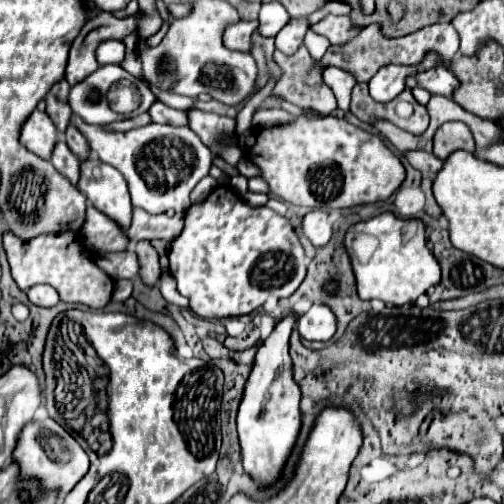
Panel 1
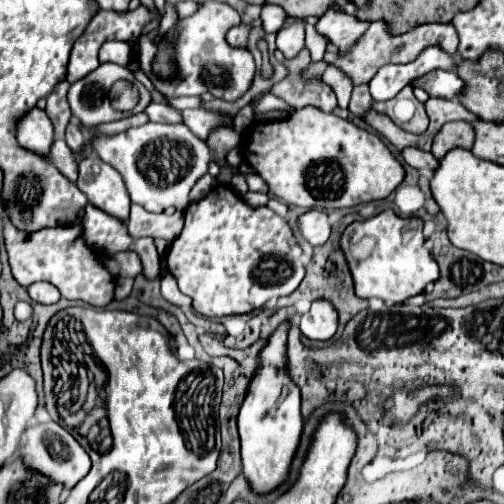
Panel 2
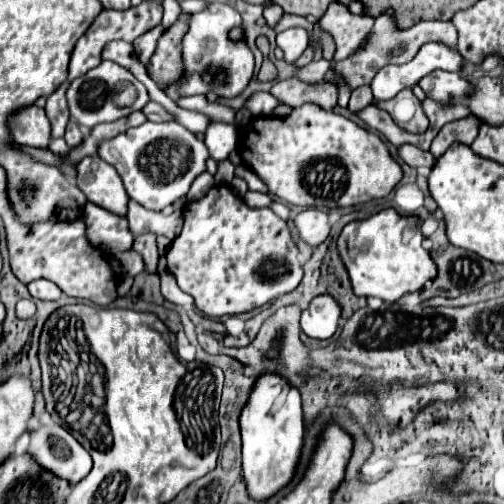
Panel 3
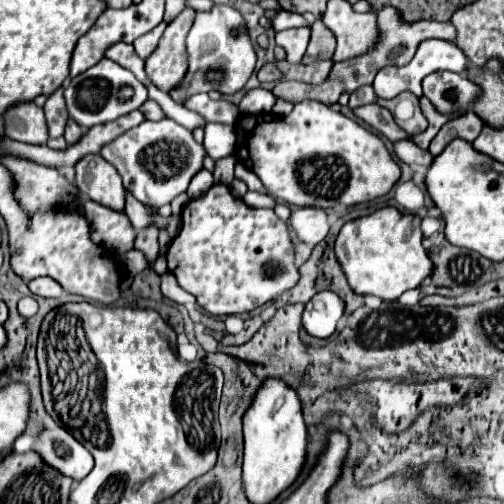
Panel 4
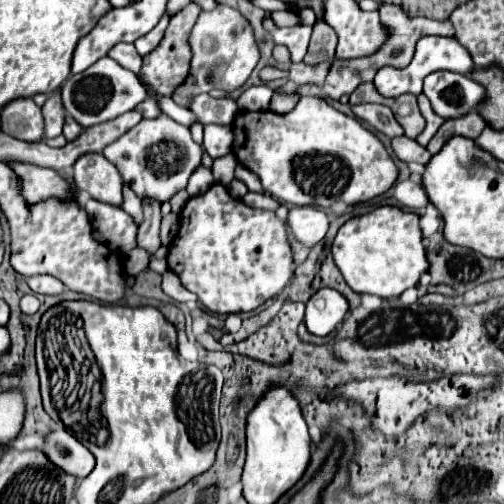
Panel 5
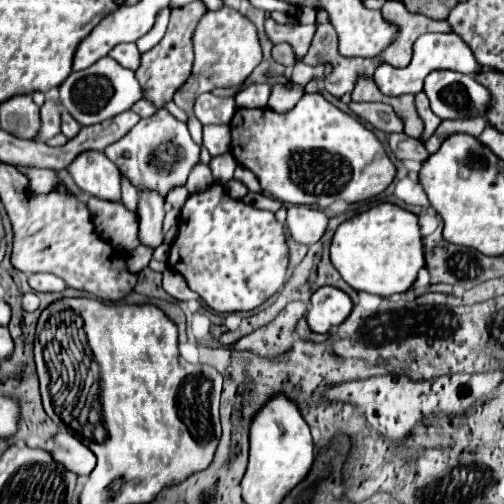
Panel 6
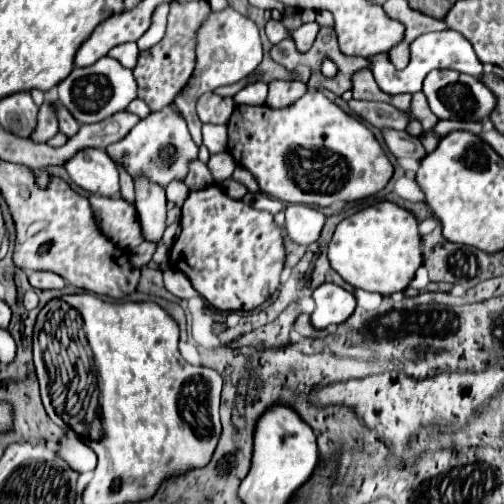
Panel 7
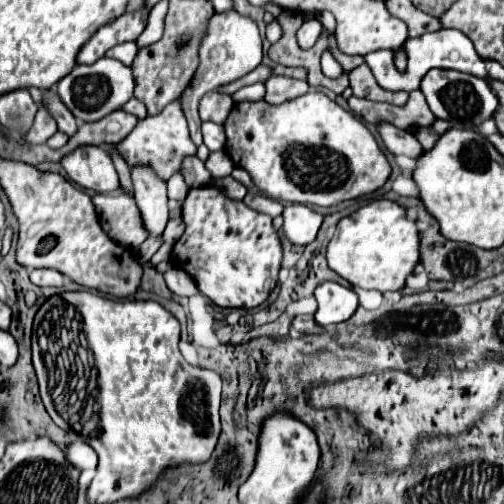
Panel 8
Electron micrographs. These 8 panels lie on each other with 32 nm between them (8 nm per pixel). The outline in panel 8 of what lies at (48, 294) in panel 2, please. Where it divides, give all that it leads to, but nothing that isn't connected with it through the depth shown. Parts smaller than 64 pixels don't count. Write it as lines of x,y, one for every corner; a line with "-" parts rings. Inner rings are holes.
34,268
30,272
30,280
36,286
62,286
64,284
64,274
50,270
50,268

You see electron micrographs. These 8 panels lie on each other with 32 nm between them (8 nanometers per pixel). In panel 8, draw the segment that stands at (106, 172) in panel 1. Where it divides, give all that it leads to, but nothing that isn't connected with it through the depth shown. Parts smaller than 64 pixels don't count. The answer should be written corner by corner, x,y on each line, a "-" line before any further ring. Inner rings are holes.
78,146
60,160
62,168
86,190
114,192
118,188
118,174
110,156
100,146

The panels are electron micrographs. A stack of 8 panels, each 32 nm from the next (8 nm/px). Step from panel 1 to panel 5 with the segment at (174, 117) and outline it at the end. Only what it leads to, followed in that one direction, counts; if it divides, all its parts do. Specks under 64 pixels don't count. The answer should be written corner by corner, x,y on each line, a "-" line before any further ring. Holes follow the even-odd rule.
146,98
142,104
136,106
136,112
140,112
146,118
156,118
160,114
160,108
158,108
158,104
152,98

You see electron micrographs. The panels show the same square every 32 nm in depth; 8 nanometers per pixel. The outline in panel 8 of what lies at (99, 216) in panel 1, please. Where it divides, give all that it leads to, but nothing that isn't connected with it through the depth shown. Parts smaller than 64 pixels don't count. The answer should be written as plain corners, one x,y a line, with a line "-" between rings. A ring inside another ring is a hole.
124,190
96,194
92,196
92,202
100,212
104,230
108,232
108,236
112,236
112,240
116,240
116,244
136,250
148,238
148,230
144,228
134,194

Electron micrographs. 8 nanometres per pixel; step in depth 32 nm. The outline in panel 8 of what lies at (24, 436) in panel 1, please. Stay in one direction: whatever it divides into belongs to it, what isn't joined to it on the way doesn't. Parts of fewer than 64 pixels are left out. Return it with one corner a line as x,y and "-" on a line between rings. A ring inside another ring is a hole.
74,436
74,442
66,450
66,456
68,456
68,462
74,464
78,470
96,468
96,464
98,464
98,456
96,456
94,448
90,448
86,442
78,440
76,436

